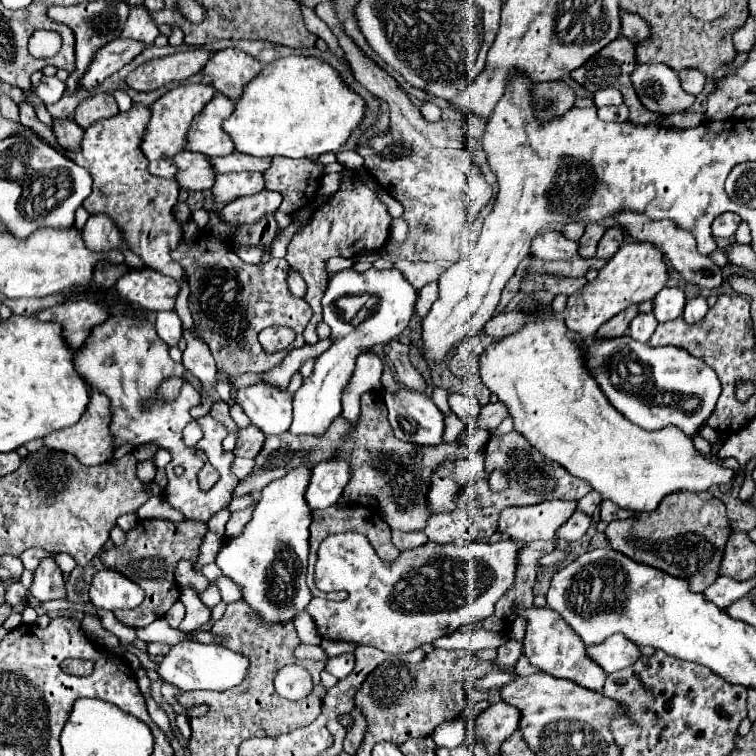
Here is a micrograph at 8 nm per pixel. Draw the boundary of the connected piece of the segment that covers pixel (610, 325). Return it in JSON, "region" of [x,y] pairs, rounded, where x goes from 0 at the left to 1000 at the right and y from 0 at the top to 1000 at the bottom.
{"region":[[[835,402],[835,407],[827,407],[824,413],[819,413],[816,418],[811,418],[808,423],[803,423],[803,429],[798,429],[790,439],[792,447],[813,447],[813,444],[824,444],[827,437],[832,434],[832,426],[845,415],[843,405]]]}

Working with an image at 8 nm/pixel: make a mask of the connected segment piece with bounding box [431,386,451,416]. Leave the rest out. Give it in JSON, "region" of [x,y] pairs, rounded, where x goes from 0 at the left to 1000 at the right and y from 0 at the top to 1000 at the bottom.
{"region":[[[575,513],[573,516],[573,532],[575,532],[575,537],[586,545],[586,550],[594,550],[597,548],[597,540],[594,540],[594,534],[591,534],[591,516],[586,516],[586,513]]]}

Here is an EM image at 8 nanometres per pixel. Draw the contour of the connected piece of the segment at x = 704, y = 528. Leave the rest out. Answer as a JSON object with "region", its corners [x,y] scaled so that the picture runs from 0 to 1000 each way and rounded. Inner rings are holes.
{"region":[[[896,651],[896,653],[882,656],[877,661],[877,667],[864,677],[840,677],[832,685],[806,690],[800,709],[811,728],[816,728],[843,743],[858,746],[864,751],[872,751],[872,754],[877,751],[877,757],[882,757],[888,762],[901,762],[901,765],[911,767],[917,783],[930,783],[933,778],[940,775],[940,770],[946,770],[951,765],[951,743],[956,741],[956,725],[959,725],[967,704],[970,704],[970,698],[964,696],[964,688],[962,688],[962,669],[951,659],[943,659],[938,651],[933,651],[933,653]]]}

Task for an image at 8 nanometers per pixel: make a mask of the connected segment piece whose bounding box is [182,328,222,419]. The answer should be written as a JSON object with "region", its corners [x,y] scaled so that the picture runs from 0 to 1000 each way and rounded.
{"region":[[[242,434],[241,446],[247,451],[247,460],[242,463],[242,484],[266,503],[266,536],[251,542],[253,550],[263,554],[276,546],[282,532],[294,529],[284,516],[284,508],[288,504],[287,487],[274,455],[255,447],[255,443],[245,434]]]}

